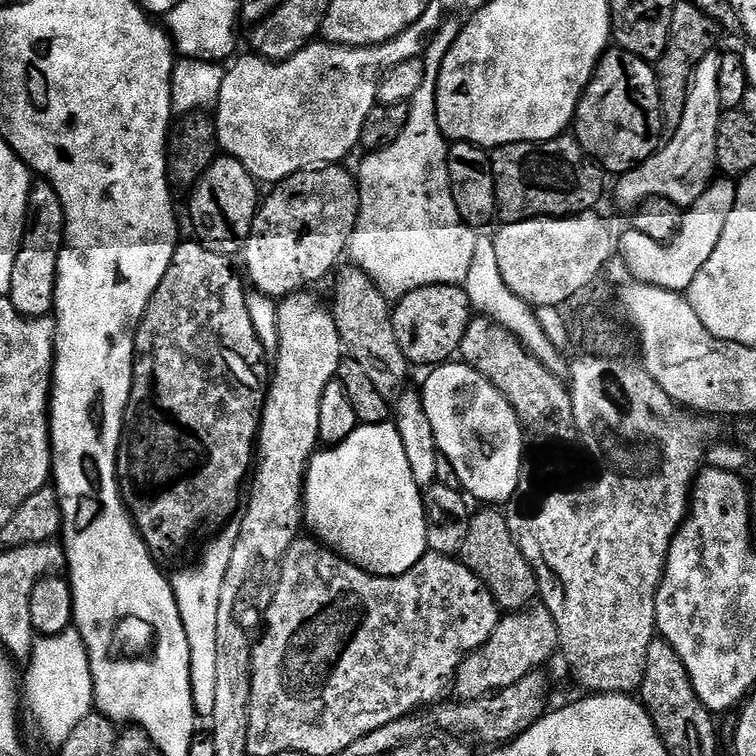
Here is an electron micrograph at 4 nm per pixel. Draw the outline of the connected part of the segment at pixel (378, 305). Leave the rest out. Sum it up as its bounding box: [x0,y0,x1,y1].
[330,266,410,394]

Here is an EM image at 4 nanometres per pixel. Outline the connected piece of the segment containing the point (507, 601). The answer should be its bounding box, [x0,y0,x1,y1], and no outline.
[462,506,540,610]

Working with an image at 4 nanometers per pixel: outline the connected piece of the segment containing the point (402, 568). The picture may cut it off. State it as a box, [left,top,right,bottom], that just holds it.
[304,423,429,576]

